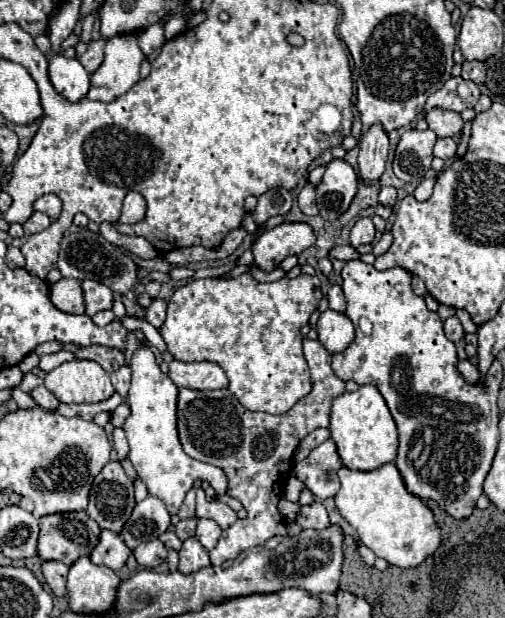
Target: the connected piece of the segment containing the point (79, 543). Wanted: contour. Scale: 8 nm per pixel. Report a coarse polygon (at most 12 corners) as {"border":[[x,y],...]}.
{"border":[[84,510],[40,518],[38,556],[72,566],[100,526]]}

